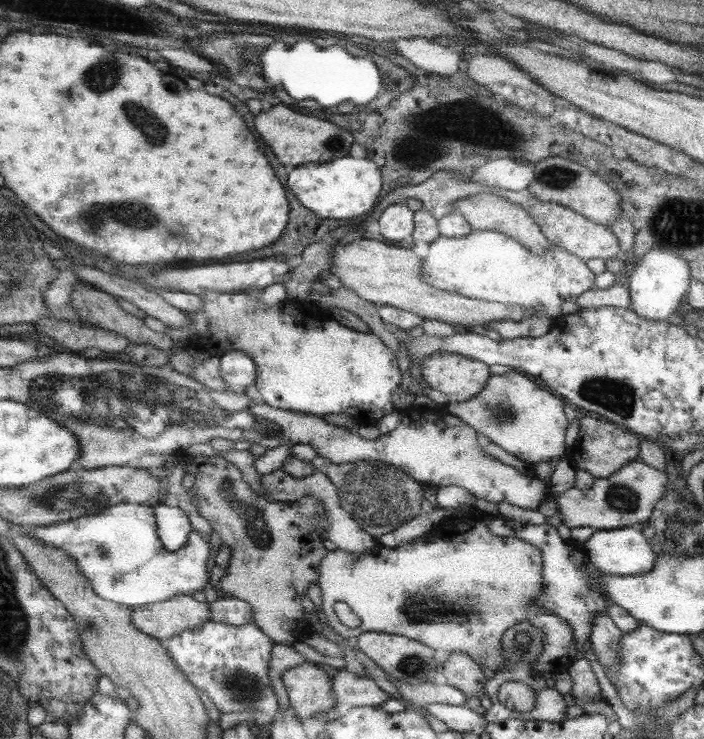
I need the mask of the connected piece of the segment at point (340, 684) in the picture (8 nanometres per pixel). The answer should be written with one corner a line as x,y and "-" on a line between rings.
340,670
331,680
336,705
350,707
378,707
391,696
383,692
371,679
360,677
352,672

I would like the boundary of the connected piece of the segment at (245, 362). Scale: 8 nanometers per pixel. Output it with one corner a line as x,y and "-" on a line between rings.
242,350
224,353
220,356
220,376
232,390
242,391
246,386
255,384
258,378
258,369
255,360

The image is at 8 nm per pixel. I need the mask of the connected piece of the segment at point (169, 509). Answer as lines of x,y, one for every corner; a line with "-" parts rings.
174,502
156,504
154,509
156,526
164,548
170,552
176,552
186,544
188,534
192,530
186,512

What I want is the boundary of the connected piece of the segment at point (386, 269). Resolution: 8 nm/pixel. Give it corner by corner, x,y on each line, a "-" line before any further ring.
376,239
354,240
350,244
334,246
332,266
328,273
336,275
344,288
356,291
360,298
372,301
379,307
394,307
405,311
416,313
421,319
440,320
446,324
460,324
461,328
473,328
475,326
486,326
489,322
500,322
502,320
522,321
533,314
530,311
518,310
518,306
510,304
495,303
480,299
471,299
460,294
446,292
433,288
423,280
422,258
418,257
412,249
389,245

